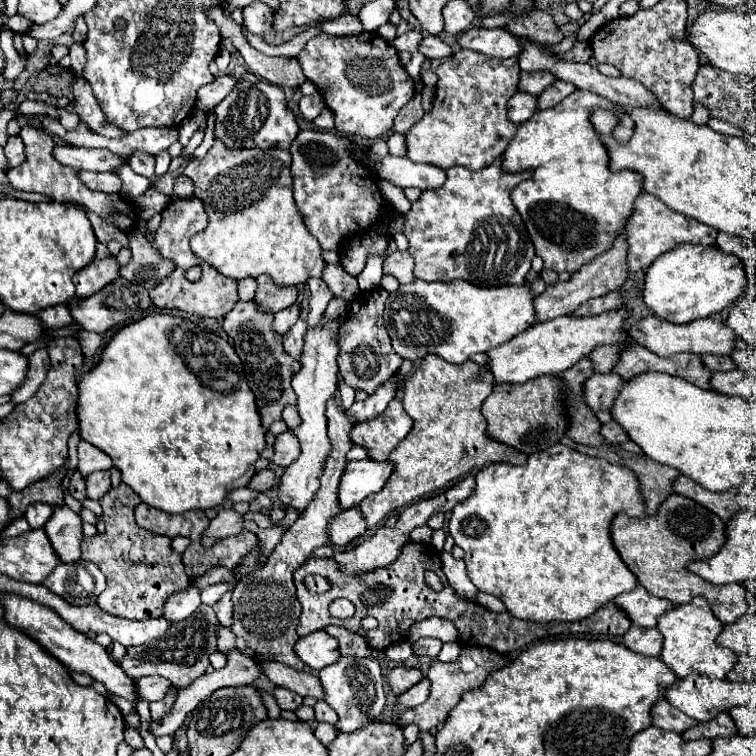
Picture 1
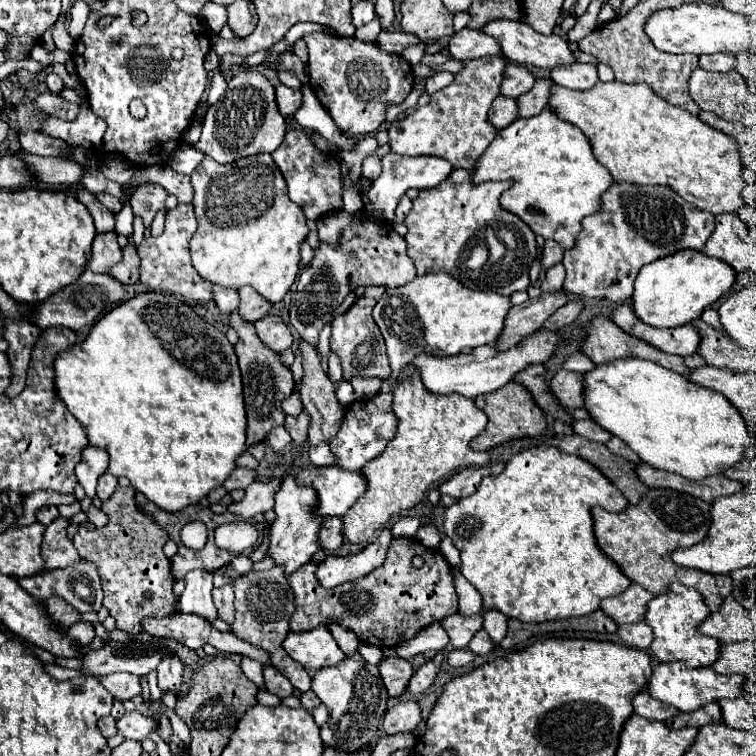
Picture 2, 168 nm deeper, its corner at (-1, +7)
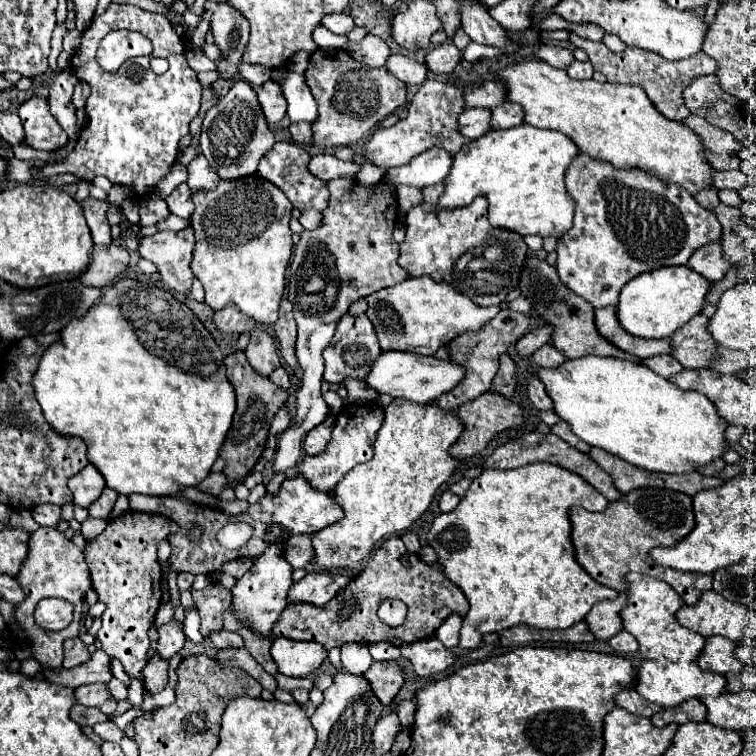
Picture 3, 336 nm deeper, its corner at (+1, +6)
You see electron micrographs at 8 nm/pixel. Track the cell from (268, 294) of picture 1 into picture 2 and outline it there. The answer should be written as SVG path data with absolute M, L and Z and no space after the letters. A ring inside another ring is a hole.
M245 285L245 287L241 287L239 289L239 295L241 295L241 303L239 303L239 313L247 319L247 321L251 321L251 323L255 323L257 319L261 319L261 317L265 317L271 309L273 309L273 305L265 299L265 297L261 297L261 293L257 293L253 287L249 287L249 285Z

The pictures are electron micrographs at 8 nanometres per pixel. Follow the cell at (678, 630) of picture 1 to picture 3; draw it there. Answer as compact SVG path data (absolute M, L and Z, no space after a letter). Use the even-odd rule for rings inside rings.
M629 572L629 574L625 574L625 578L629 578L627 606L619 614L623 620L623 630L627 630L629 634L633 634L637 638L641 656L643 658L663 656L673 662L697 660L705 638L685 626L679 626L679 622L675 622L673 614L679 606L683 606L679 602L679 596L675 594L675 590L671 590L671 586L667 586L667 582L659 582L645 574Z

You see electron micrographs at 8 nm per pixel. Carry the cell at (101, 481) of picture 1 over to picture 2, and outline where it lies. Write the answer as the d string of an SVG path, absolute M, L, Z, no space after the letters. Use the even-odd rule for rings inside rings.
M109 471L103 473L101 479L99 479L99 483L97 483L97 497L99 497L101 501L105 501L105 499L115 491L115 487L117 487L117 477L111 475Z

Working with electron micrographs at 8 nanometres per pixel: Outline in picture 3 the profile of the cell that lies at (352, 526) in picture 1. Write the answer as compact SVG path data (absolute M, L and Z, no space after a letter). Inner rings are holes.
M299 534L299 536L287 538L287 542L283 544L283 556L291 564L293 570L305 568L305 564L313 558L311 536L309 534Z

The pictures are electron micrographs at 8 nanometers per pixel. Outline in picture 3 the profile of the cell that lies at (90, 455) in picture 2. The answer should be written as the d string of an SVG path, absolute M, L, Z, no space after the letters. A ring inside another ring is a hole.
M89 464L83 472L79 472L75 478L69 478L69 490L73 492L73 504L87 508L93 504L105 488L105 482L101 474Z

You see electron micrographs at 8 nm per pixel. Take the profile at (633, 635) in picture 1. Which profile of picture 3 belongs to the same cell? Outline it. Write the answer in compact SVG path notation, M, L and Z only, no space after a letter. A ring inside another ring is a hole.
M625 630L617 632L617 634L609 640L609 646L611 646L615 652L619 652L619 654L633 654L633 652L637 652L637 642L635 642L635 638L631 638L631 634L627 634Z

